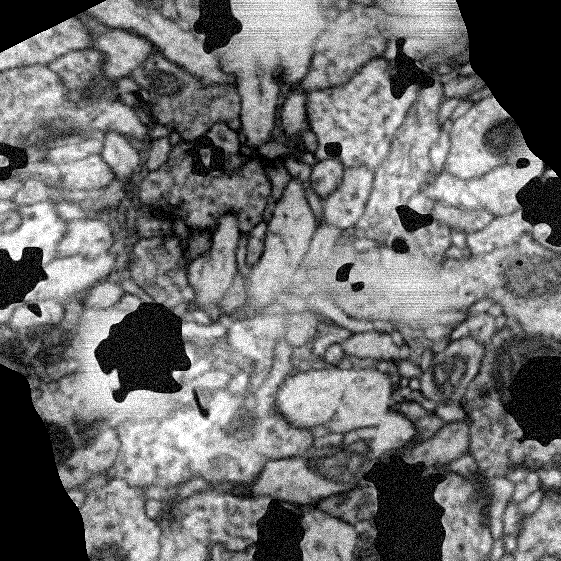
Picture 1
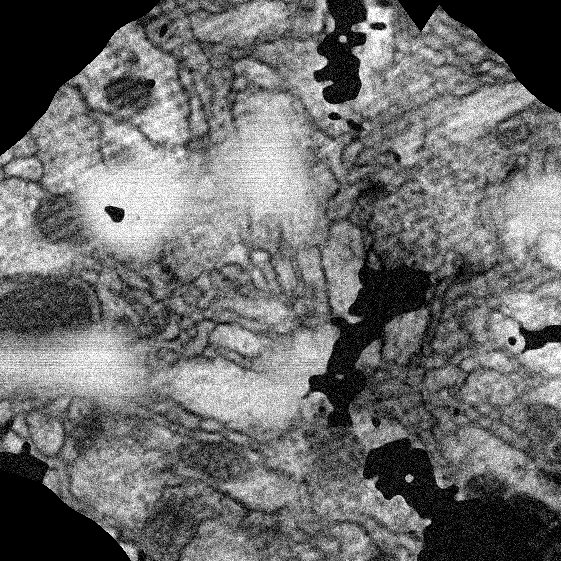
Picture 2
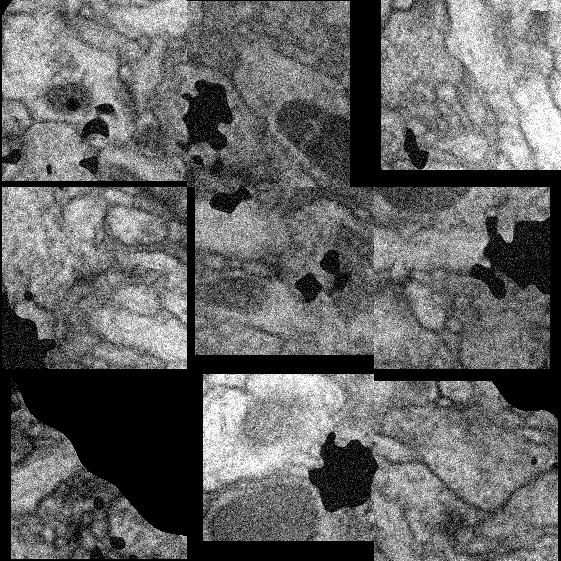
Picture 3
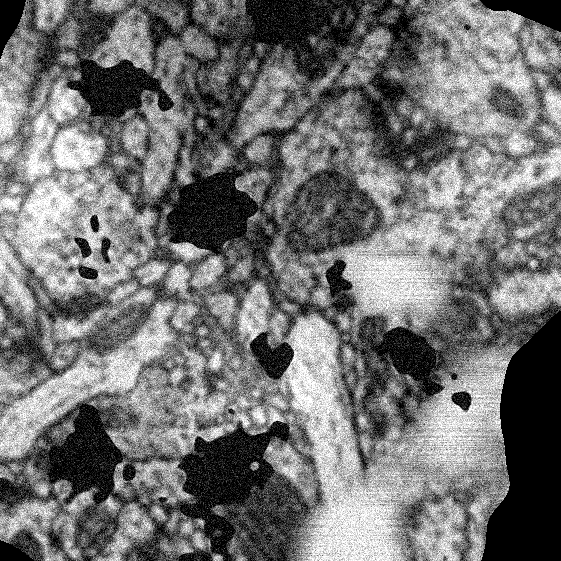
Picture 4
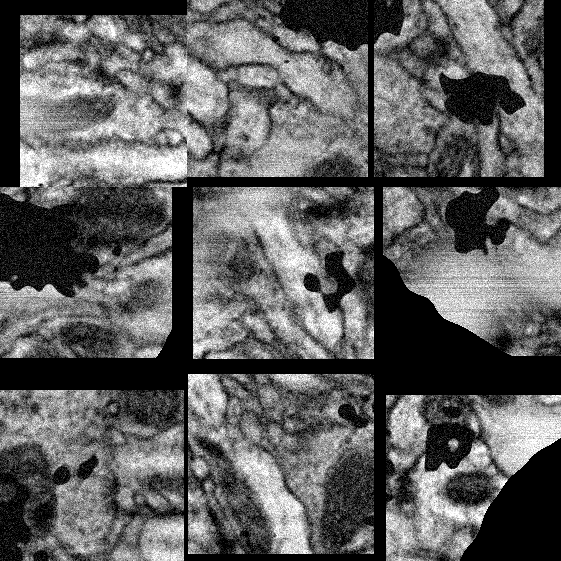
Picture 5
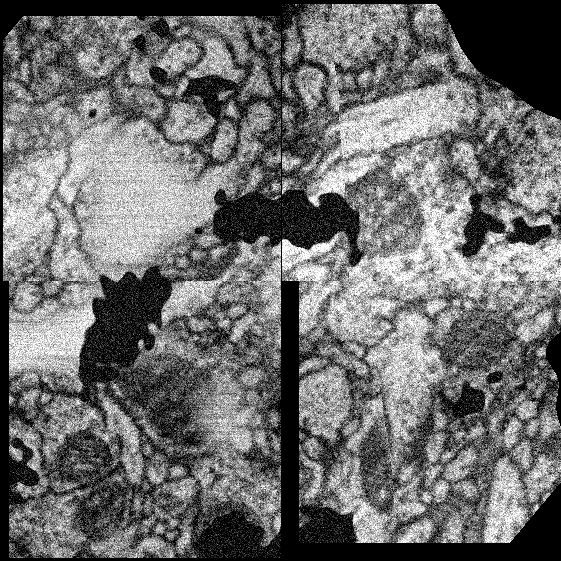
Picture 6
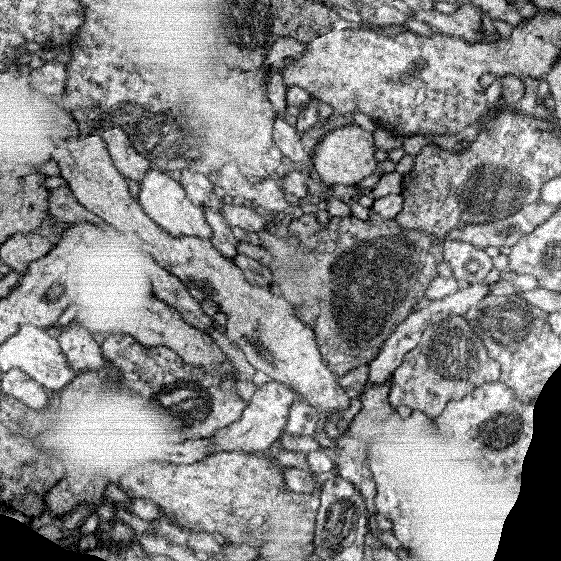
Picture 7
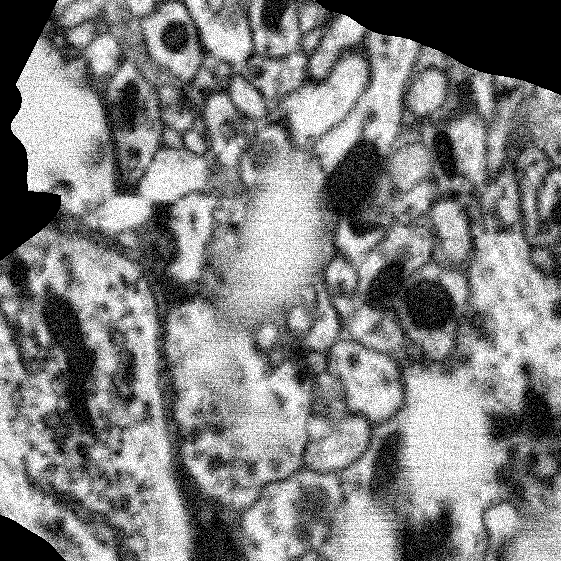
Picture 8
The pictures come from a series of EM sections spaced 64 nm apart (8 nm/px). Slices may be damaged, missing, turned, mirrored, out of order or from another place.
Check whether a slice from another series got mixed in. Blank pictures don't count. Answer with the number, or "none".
8

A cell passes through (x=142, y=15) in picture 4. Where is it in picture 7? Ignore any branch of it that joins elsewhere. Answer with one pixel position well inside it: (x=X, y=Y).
(x=36, y=353)

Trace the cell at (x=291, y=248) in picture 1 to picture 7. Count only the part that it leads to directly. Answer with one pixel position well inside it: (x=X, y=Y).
(x=163, y=199)

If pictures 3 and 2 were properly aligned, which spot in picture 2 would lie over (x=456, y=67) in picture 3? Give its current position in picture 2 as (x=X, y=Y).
(x=274, y=236)

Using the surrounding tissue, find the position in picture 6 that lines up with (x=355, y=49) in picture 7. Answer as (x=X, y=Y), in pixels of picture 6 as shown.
(x=413, y=396)

